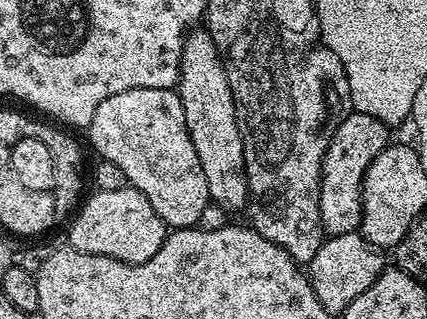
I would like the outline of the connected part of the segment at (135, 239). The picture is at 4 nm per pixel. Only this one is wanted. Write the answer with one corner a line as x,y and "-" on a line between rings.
129,185
124,189
111,191
95,190
93,194
90,200
87,198
77,208
69,224
69,246
84,253
96,253
125,263
148,261
148,257
152,257
152,253
160,249
168,234
168,228
160,213
156,213
156,209
148,205
148,197
144,197
144,193

